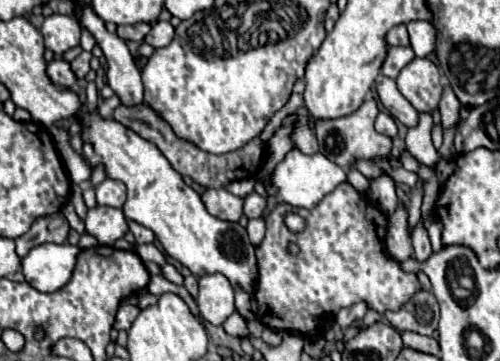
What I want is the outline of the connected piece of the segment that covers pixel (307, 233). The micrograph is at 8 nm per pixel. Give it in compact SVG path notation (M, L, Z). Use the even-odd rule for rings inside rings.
M342 182L334 192L330 192L320 204L310 210L294 208L286 202L280 202L268 216L266 216L266 236L262 244L256 248L258 258L258 286L254 292L258 304L258 320L272 328L272 330L288 330L300 332L304 336L320 336L322 328L338 314L342 308L350 308L358 302L366 302L368 308L376 310L378 314L386 314L386 310L400 310L414 294L422 288L416 274L408 274L402 270L400 262L388 252L386 246L386 226L388 218L382 210L364 198L350 182ZM298 212L306 220L306 230L300 234L290 232L284 226L284 214ZM288 244L296 244L300 248L298 254L288 252Z

